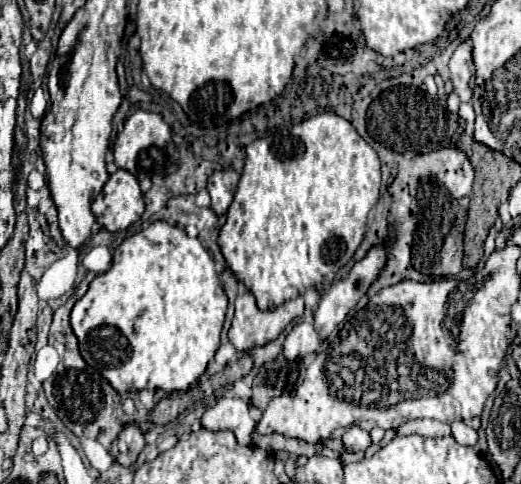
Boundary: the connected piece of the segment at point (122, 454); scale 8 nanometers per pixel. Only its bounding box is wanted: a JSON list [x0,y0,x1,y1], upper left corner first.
[111,422,145,466]

